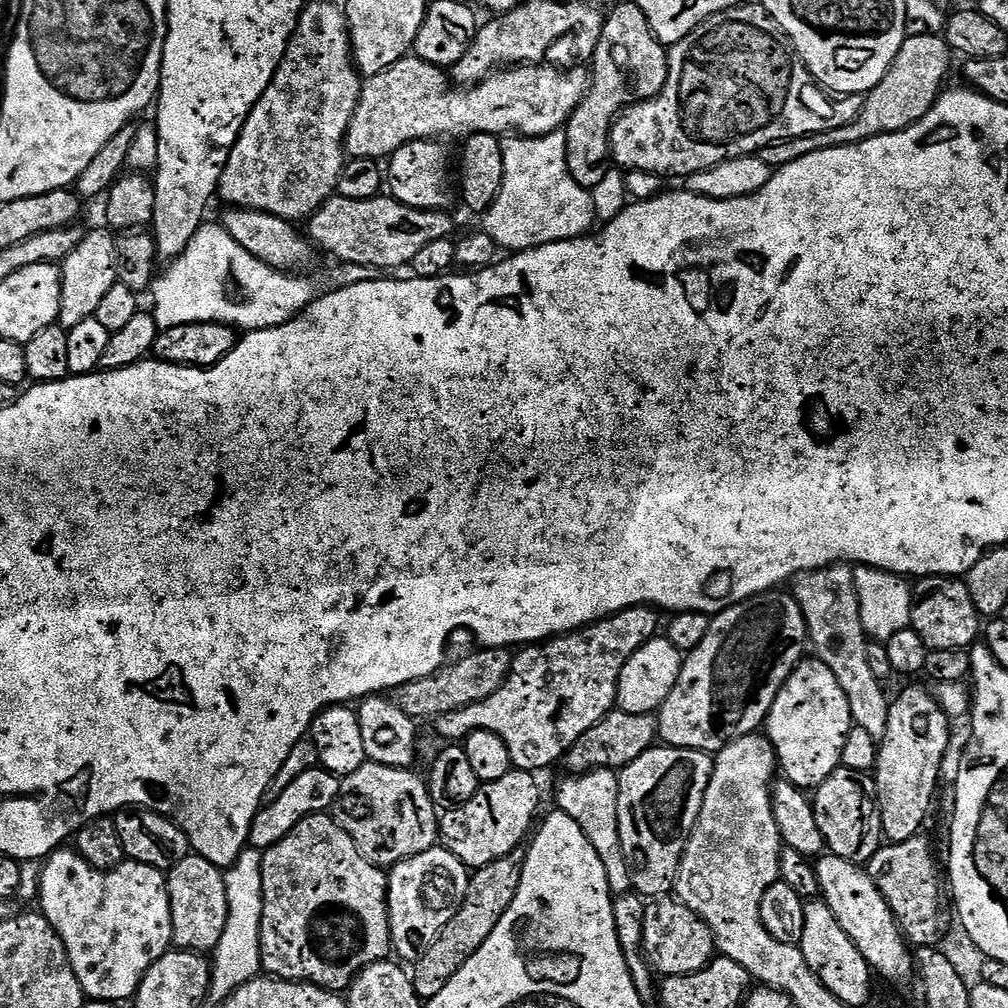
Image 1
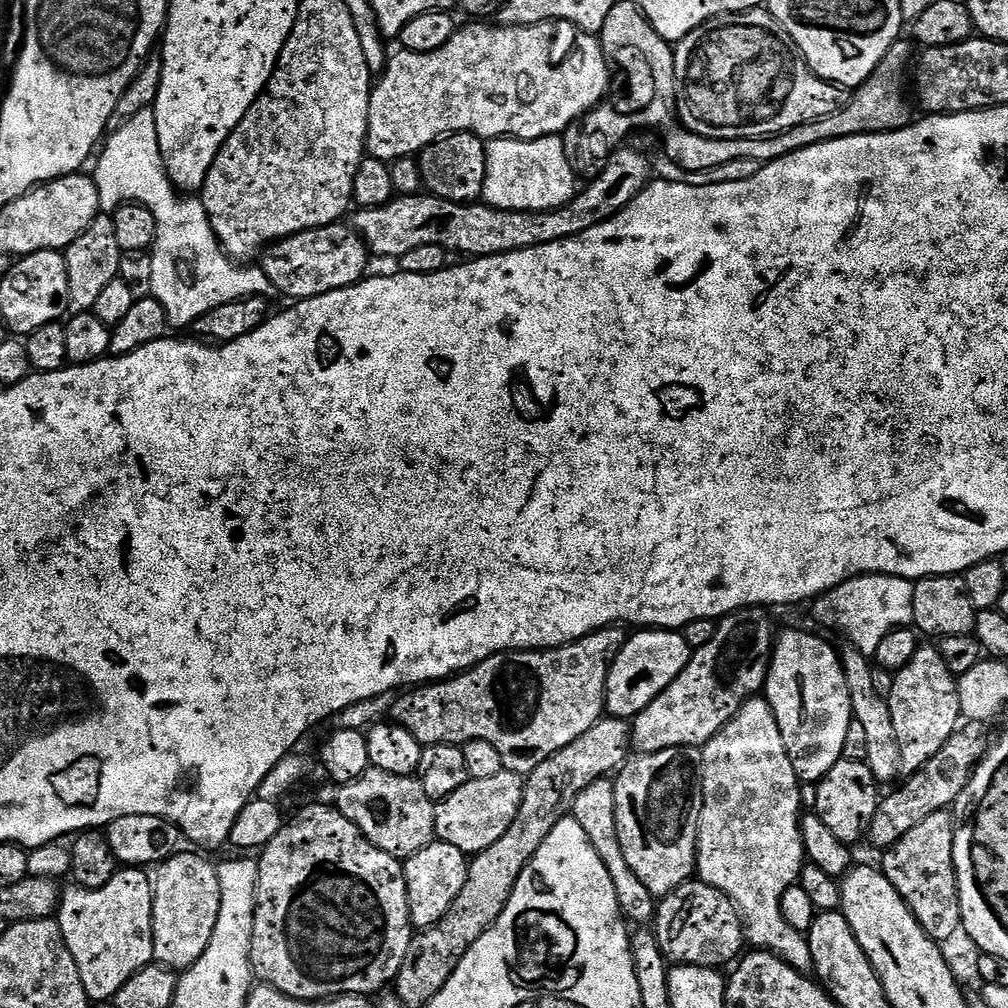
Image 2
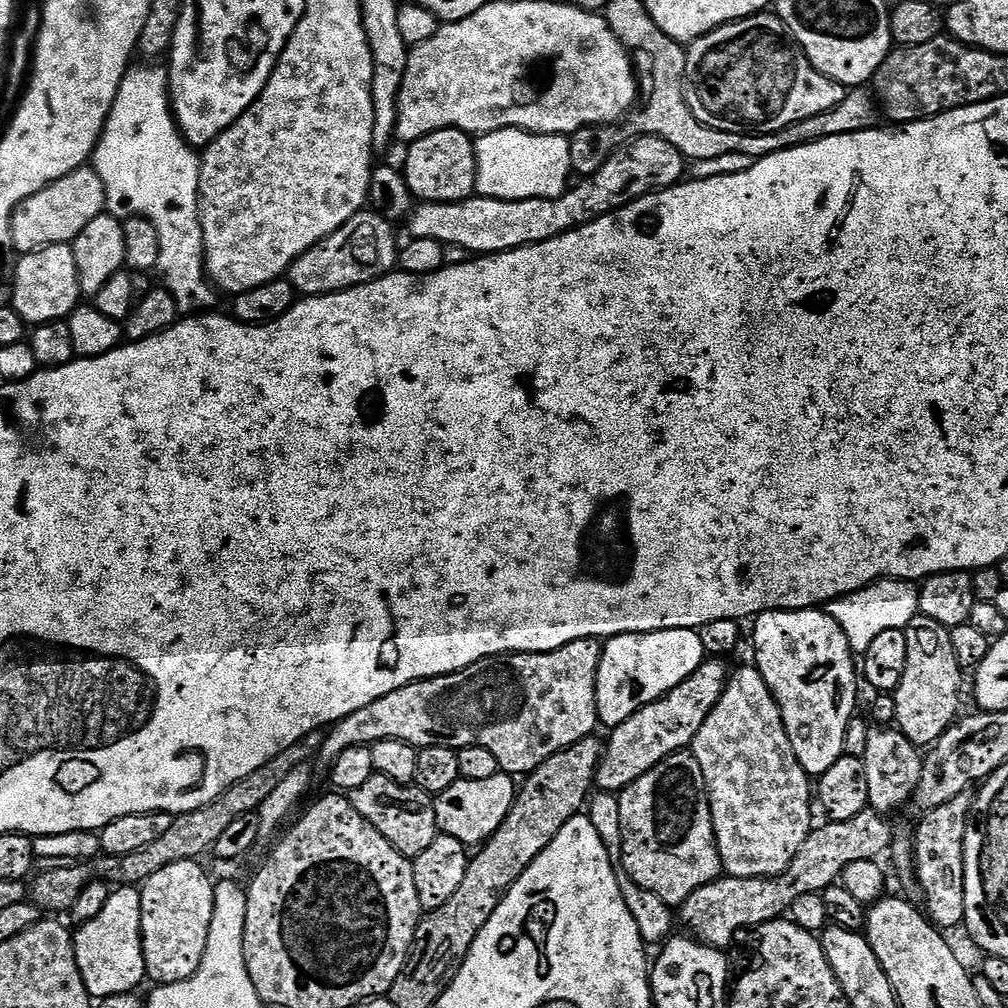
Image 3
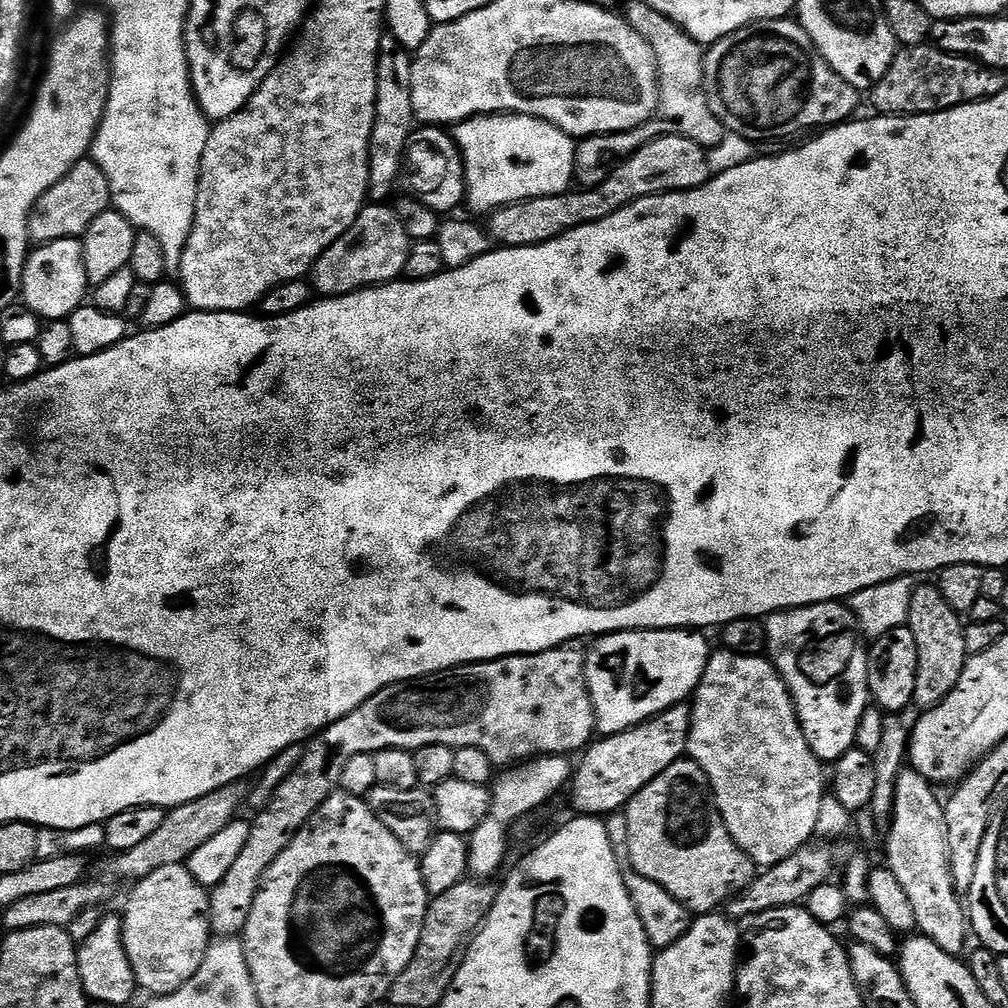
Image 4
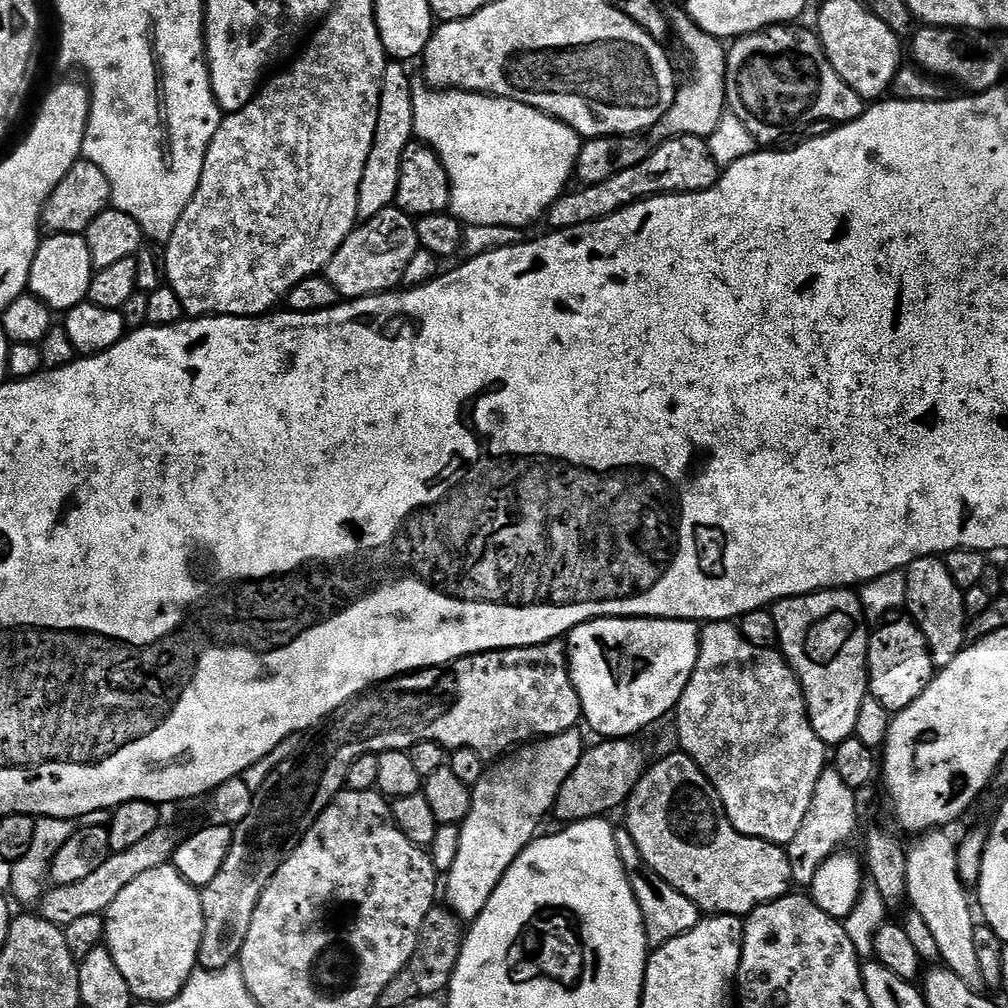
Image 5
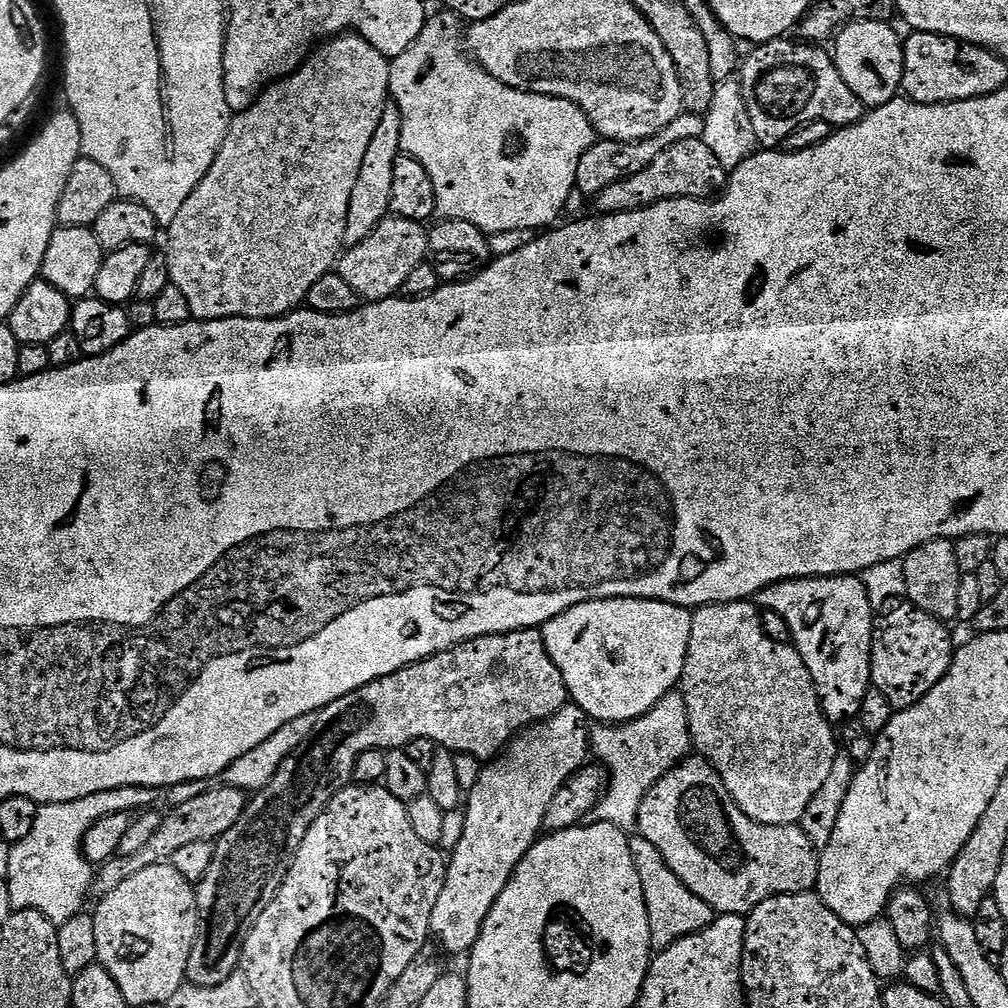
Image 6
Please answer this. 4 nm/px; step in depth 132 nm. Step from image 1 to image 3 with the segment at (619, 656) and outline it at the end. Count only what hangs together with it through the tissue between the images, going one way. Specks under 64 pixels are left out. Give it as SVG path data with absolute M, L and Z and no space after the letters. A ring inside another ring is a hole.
M599 639L575 640L553 652L510 652L474 662L460 672L416 680L370 702L370 706L362 706L362 710L354 710L354 714L331 725L320 747L318 764L328 770L338 754L342 754L342 750L350 750L350 746L401 740L417 750L426 746L450 746L457 750L466 746L486 746L486 750L498 758L501 772L513 778L527 777L535 768L542 766L546 758L566 750L566 746L574 746L574 742L597 731L596 683L601 651Z

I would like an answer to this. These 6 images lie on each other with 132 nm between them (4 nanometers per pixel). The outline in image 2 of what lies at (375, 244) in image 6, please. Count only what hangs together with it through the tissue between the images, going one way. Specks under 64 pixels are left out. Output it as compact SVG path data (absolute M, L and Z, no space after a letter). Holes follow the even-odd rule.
M337 222L325 228L287 236L285 240L277 240L263 249L258 267L264 271L266 278L270 278L273 289L289 296L292 299L289 301L292 302L318 298L339 288L359 284L369 271L370 253L368 245L355 227L348 225L347 228L346 225L347 223Z

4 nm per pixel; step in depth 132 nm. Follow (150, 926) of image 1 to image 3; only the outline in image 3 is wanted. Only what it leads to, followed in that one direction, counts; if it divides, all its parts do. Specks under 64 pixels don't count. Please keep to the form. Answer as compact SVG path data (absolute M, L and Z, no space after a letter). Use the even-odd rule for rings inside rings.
M120 886L106 902L98 918L79 925L75 929L76 961L86 982L86 990L97 1001L102 1001L110 994L136 992L140 983L145 983L144 951L142 950L142 902L140 888Z

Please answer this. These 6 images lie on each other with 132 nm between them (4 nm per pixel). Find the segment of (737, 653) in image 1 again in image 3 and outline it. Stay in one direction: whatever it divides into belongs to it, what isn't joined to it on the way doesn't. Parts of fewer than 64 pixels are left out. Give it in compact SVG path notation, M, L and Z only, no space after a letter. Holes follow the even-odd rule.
M720 658L705 659L699 670L686 678L686 682L611 729L609 736L612 737L607 737L604 757L600 759L596 771L595 787L602 792L619 794L635 780L642 778L642 774L654 770L654 766L661 764L667 756L685 751L698 730L702 730L714 706L718 706L718 700L722 698L724 688L728 685L730 668L724 664L727 663Z

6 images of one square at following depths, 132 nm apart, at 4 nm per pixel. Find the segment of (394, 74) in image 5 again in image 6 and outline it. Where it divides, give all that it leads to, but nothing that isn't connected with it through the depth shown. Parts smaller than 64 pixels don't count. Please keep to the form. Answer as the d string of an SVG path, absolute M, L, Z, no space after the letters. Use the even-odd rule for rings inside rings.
M395 106L384 109L382 122L370 138L370 147L362 157L362 170L358 170L358 182L354 182L354 194L350 194L350 214L346 214L345 245L362 242L389 215L390 190L394 183L394 162L401 156L402 118Z

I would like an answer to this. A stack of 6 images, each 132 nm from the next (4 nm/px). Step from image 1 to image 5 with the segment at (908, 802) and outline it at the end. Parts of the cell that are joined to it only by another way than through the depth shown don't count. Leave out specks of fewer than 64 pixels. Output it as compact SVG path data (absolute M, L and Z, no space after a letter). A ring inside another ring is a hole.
M923 556L918 558L914 563L909 564L907 569L908 581L906 582L906 612L913 624L918 626L918 630L926 638L926 646L932 655L933 665L937 669L950 666L954 658L966 646L968 640L968 621L970 619L966 606L964 605L964 592L950 578L950 570L946 570L943 559L938 556Z

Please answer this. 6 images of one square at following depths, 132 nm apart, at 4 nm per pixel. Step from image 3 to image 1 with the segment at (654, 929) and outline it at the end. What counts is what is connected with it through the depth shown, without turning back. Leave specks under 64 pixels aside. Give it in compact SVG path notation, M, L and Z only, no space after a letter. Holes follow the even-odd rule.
M595 768L592 772L572 774L567 778L569 780L562 781L556 792L555 807L582 826L582 834L586 834L590 846L598 850L598 858L602 858L602 866L606 866L610 890L614 894L633 891L628 863L622 854L622 838L618 834L619 775L611 768Z

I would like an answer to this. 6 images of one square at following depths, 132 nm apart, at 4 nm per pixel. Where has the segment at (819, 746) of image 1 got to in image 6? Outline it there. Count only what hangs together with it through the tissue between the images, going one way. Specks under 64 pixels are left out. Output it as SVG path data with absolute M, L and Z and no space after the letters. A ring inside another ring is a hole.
M859 575L850 576L808 576L804 580L783 580L777 584L771 584L754 597L755 603L761 609L777 612L786 618L786 626L790 626L792 644L798 650L802 662L806 662L806 670L810 670L810 678L814 678L816 692L820 695L820 705L824 711L824 717L833 722L847 722L859 717L862 698L866 698L868 689L872 684L872 629L874 627L874 613L870 606L870 598L866 598L866 586L862 586Z

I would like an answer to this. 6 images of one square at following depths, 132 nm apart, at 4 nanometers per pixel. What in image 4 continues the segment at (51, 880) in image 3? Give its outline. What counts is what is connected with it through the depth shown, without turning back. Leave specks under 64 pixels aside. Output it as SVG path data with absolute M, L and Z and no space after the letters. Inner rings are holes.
M244 782L227 784L225 788L202 794L202 798L194 798L194 802L179 804L177 808L165 811L162 826L158 826L155 834L150 834L150 838L145 838L140 845L134 846L134 850L109 855L109 860L104 860L97 866L95 875L109 881L139 882L154 874L154 870L162 870L162 866L187 865L194 850L200 849L207 840L214 838L214 834L226 830L226 826L230 826L230 822L241 815L240 807L245 807L249 791L249 785Z

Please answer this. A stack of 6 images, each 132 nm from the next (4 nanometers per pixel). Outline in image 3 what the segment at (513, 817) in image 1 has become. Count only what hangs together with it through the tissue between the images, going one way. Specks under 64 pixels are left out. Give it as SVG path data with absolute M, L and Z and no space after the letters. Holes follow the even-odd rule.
M506 772L494 774L494 778L481 780L461 779L450 786L450 790L442 790L442 794L435 797L436 805L434 814L436 815L436 827L443 835L450 838L458 838L466 846L483 845L485 840L489 840L506 822L510 810L516 801L518 784L513 777Z

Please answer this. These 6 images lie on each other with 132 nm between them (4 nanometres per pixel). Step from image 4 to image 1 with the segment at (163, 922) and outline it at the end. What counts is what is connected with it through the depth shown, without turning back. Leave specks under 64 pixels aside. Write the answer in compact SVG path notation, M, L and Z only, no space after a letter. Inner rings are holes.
M190 854L182 858L167 873L170 918L172 919L172 943L177 949L201 954L211 953L226 930L228 903L224 872L214 867L206 858Z

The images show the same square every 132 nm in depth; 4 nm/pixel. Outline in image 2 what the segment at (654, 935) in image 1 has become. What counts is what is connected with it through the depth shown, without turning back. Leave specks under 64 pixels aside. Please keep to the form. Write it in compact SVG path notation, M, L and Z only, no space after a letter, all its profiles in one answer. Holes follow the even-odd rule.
M693 878L687 884L678 886L668 896L659 901L654 921L654 931L664 959L676 966L689 964L699 968L720 970L723 969L723 964L729 963L728 965L731 965L746 948L746 925L741 917L740 909L737 908L735 902L729 896L722 894L722 890L714 890L714 886L703 884L698 878Z

